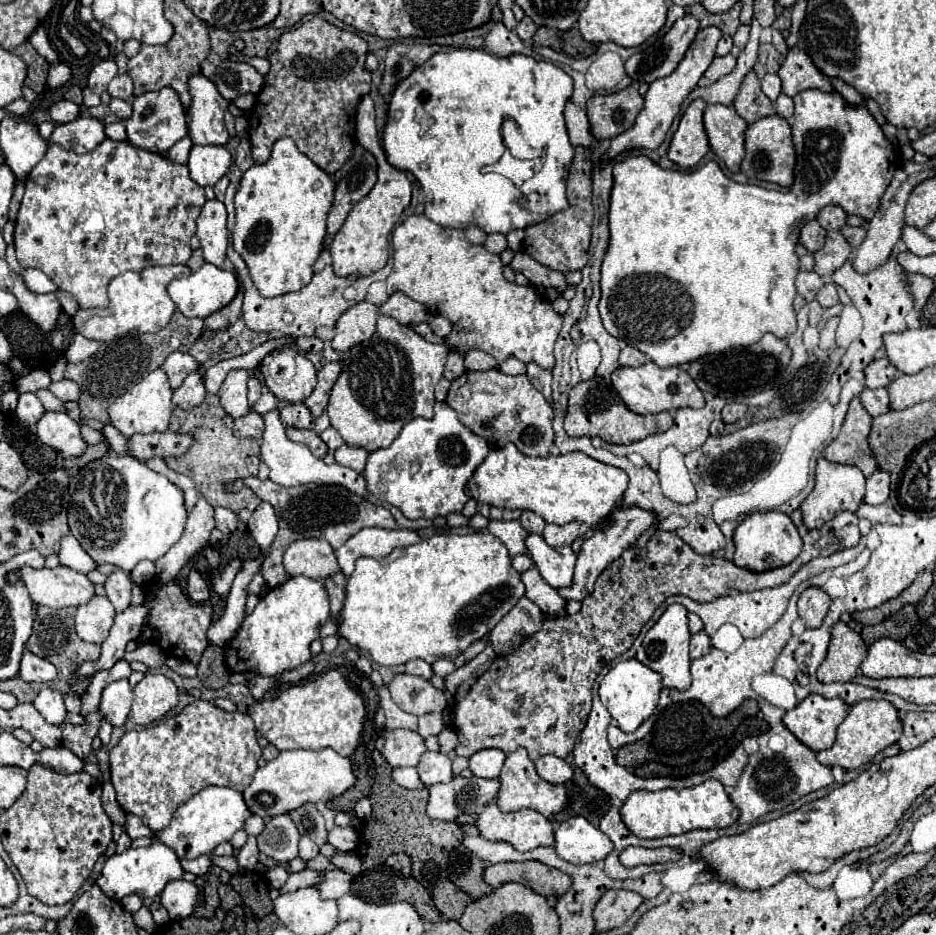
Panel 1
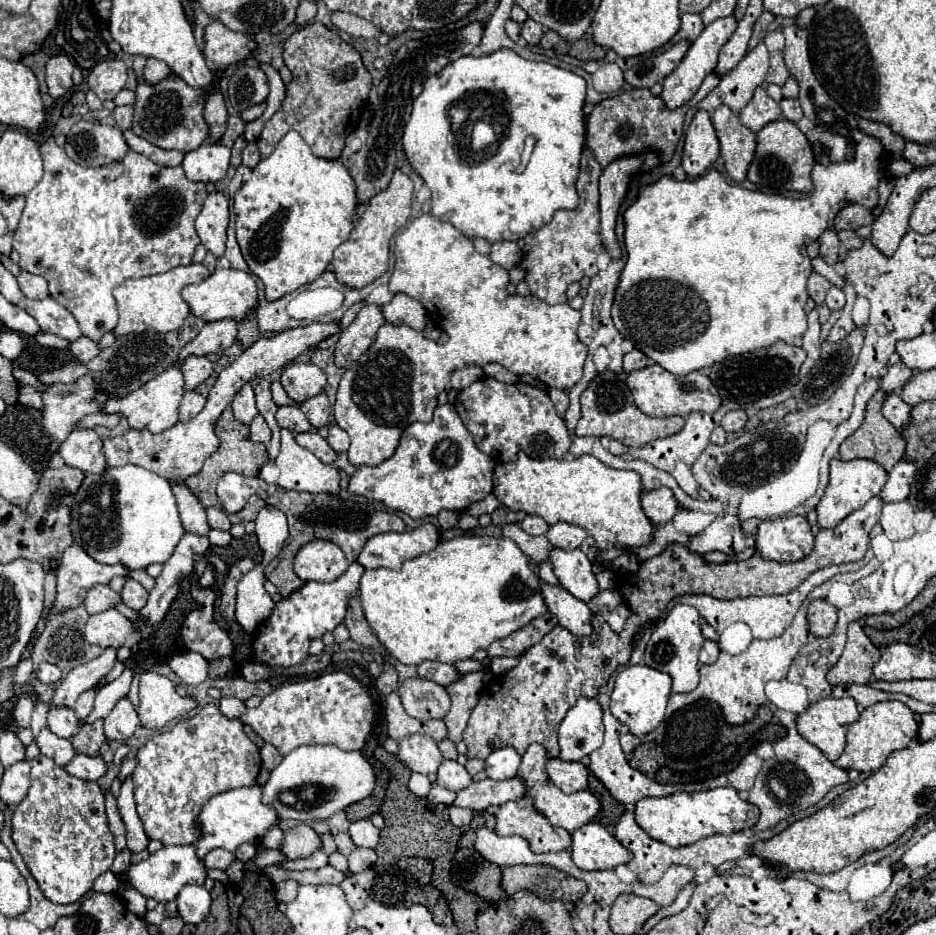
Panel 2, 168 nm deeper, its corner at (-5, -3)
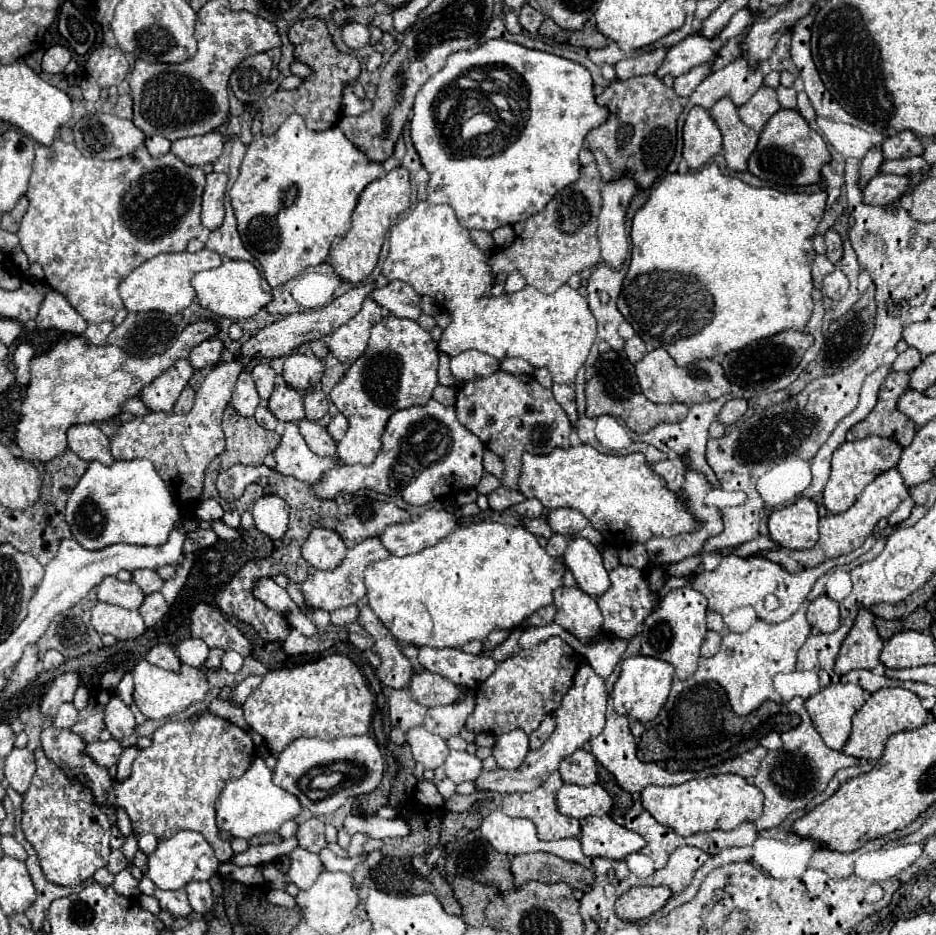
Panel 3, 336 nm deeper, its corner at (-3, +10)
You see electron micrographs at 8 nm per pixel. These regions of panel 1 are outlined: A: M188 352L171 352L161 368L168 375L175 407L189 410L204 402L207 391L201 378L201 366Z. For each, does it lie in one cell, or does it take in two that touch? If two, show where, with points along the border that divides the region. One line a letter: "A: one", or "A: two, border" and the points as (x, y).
A: two, border (200, 370), (192, 371), (180, 385), (172, 390)

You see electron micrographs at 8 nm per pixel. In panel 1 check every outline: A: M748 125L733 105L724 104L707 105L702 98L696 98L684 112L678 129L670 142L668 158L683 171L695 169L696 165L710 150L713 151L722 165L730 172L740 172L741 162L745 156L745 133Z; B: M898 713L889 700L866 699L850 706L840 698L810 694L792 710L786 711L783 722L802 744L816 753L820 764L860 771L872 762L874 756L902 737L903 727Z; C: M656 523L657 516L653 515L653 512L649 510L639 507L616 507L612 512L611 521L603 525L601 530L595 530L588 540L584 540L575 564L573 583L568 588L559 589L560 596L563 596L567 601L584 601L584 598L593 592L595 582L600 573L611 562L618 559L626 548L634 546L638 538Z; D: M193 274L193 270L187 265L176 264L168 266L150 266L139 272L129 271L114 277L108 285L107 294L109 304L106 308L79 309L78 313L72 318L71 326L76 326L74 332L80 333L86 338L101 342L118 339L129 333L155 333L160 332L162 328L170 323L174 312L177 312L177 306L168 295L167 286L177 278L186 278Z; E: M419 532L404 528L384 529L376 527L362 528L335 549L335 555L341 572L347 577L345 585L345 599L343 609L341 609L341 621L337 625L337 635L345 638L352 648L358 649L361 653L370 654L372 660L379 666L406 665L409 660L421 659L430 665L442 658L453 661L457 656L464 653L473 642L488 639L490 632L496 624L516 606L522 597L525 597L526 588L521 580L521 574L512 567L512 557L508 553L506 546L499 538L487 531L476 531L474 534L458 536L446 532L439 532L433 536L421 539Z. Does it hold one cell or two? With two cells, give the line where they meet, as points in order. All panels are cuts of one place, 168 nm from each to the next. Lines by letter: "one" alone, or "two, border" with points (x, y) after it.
A: two, border (707, 105), (703, 110), (702, 121), (708, 145), (711, 149)
B: two, border (850, 706), (846, 715), (837, 726), (835, 740), (831, 746), (821, 749), (816, 753)
C: one
D: one
E: two, border (421, 540), (398, 547), (379, 559), (362, 556), (354, 564), (354, 569), (347, 577)

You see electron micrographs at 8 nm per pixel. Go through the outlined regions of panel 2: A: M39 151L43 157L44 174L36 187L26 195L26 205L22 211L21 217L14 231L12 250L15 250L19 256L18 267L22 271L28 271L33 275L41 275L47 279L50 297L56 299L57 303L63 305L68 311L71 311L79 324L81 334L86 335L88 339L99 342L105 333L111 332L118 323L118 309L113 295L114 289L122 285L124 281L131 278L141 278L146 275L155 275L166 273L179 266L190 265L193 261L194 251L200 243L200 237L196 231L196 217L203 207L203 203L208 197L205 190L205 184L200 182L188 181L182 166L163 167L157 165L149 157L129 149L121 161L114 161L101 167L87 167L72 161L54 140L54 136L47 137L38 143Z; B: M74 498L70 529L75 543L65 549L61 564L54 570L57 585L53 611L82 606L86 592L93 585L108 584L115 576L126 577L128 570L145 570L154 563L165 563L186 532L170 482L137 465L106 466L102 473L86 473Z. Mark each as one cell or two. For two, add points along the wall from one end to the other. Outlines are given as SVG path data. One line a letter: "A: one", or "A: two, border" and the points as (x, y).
A: one
B: two, border (75, 543), (92, 558), (100, 562), (105, 564), (121, 564), (128, 569)

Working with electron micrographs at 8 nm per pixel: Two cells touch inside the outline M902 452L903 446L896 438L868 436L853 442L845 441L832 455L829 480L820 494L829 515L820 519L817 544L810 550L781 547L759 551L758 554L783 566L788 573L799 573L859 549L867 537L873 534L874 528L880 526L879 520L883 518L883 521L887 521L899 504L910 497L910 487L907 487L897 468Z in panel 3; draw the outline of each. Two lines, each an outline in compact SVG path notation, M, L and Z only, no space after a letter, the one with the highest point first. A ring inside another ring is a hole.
M868 436L853 442L845 441L832 455L829 480L820 498L824 500L824 507L828 514L840 514L851 508L861 497L867 484L873 482L879 474L898 466L902 456L903 446L896 438L884 436Z
M891 468L891 470L879 474L873 482L867 484L861 497L851 508L848 508L845 512L840 512L840 514L831 514L820 519L818 524L820 538L810 550L789 550L781 547L775 550L759 551L758 554L783 566L788 573L799 573L801 570L817 567L828 559L854 552L867 540L869 535L873 534L874 528L880 526L881 522L879 520L881 518L883 518L883 521L887 521L888 516L893 514L899 504L910 497L909 488L898 468Z

